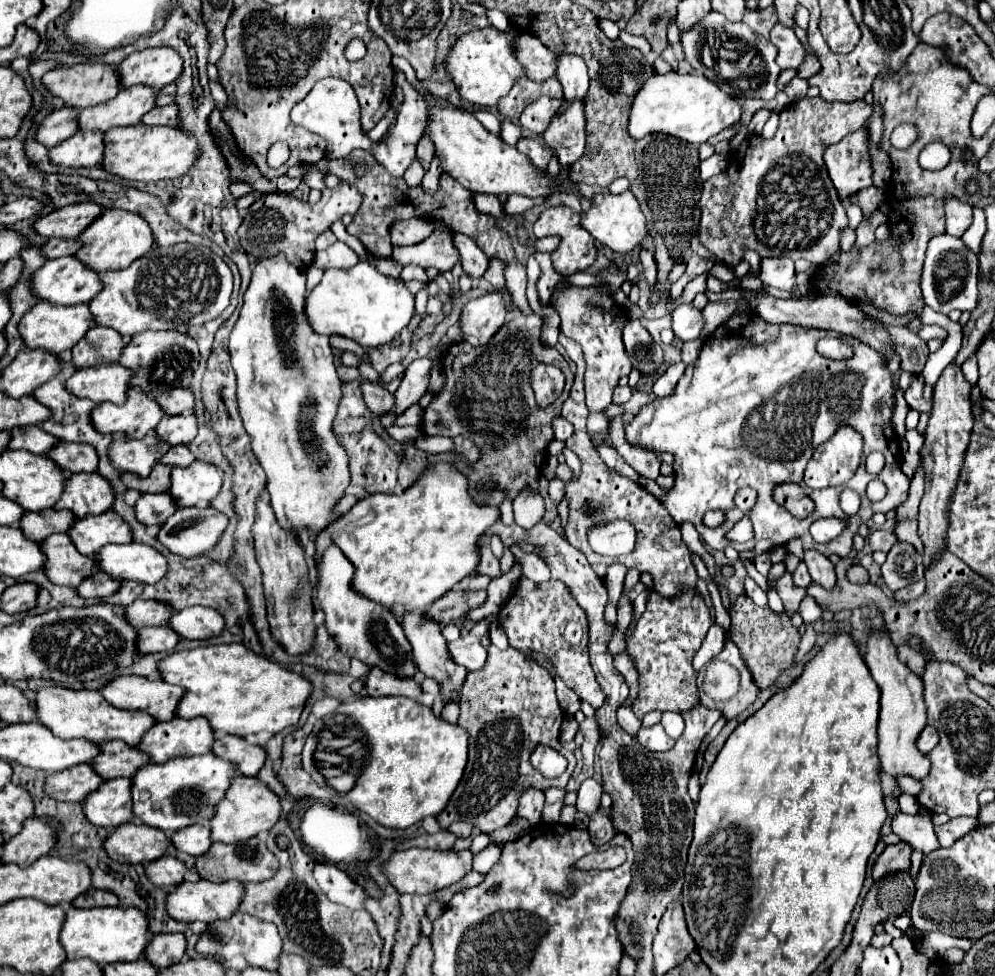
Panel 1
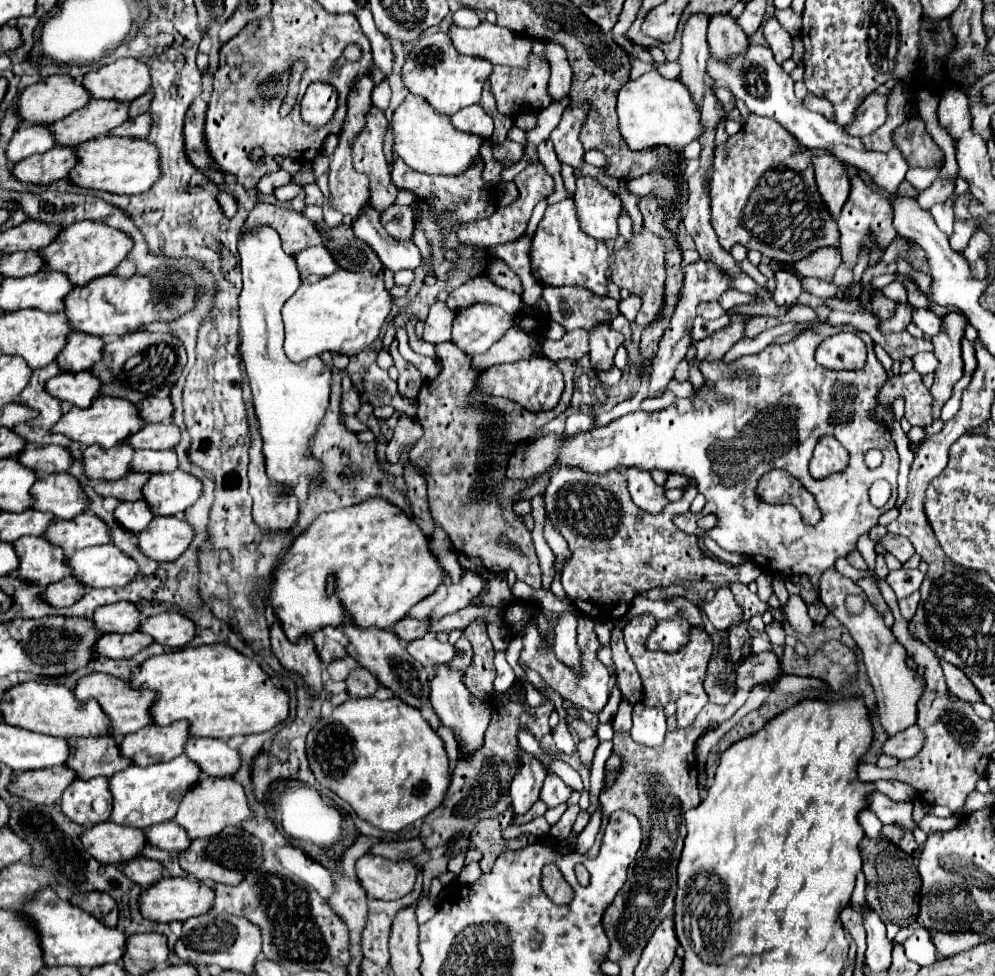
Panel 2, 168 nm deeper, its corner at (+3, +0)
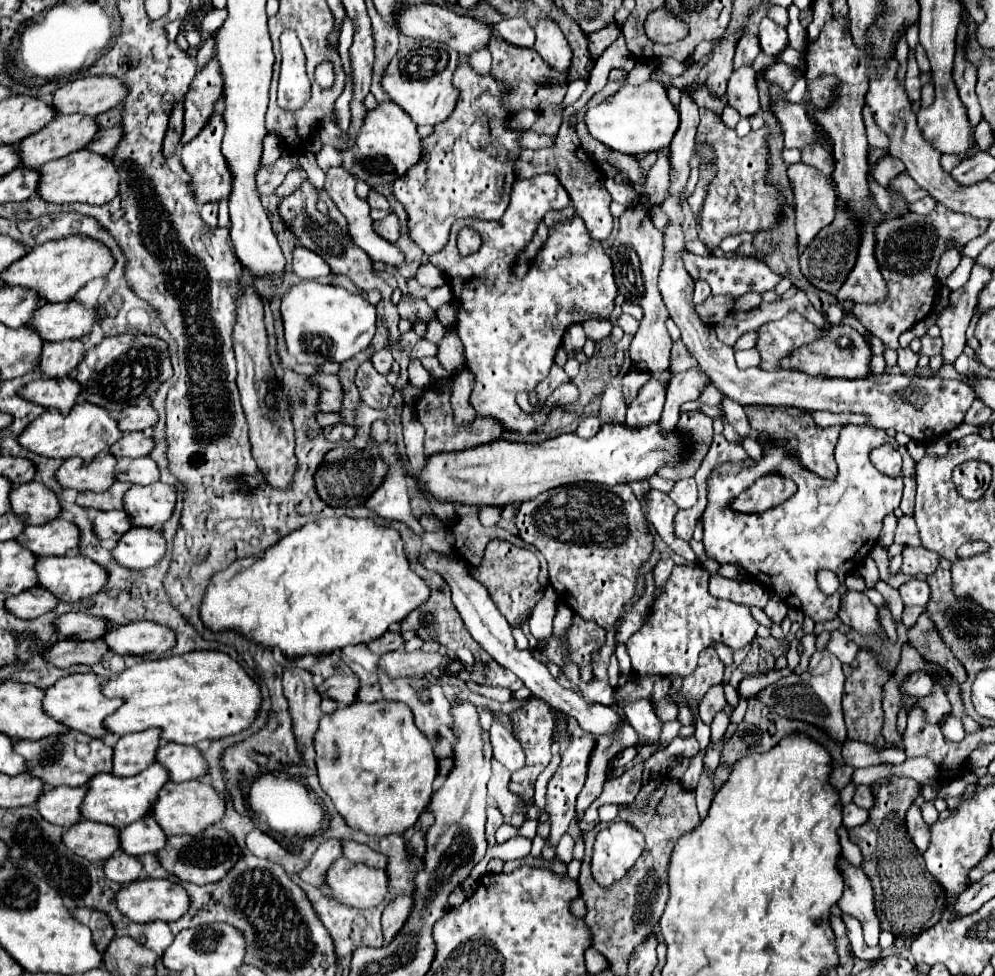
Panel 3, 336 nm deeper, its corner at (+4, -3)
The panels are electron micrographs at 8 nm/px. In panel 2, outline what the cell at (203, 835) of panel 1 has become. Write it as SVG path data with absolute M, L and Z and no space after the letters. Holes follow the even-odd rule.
M174 821L152 825L144 831L144 835L148 845L154 845L164 851L184 851L190 843L188 835L184 835L184 829L178 827L178 823Z

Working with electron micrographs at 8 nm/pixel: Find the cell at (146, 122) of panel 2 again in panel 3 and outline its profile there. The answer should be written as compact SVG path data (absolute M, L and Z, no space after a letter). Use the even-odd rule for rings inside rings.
M113 126L109 130L99 130L95 134L95 138L91 140L89 150L97 152L97 154L111 156L119 148L119 142L121 140L123 140L123 130L119 130L119 126Z

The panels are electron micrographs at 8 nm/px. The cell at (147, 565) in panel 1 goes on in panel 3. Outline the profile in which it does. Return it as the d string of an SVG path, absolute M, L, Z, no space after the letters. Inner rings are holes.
M79 552L39 558L35 570L39 574L39 584L63 602L79 602L107 586L107 570L91 562L91 558L83 558Z

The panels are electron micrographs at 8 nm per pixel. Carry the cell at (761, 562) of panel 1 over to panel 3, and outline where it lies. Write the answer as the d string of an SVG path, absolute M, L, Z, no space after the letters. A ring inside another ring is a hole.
M769 592L769 602L767 602L767 606L763 610L773 622L781 624L781 618L787 614L787 604L775 592Z

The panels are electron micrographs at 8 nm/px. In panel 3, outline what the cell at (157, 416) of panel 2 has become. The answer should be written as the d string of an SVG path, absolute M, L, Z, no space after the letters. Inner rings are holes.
M131 406L127 410L123 410L121 418L119 418L119 428L123 432L133 432L133 430L151 430L155 426L155 422L159 420L159 414L155 410L151 410L151 406Z

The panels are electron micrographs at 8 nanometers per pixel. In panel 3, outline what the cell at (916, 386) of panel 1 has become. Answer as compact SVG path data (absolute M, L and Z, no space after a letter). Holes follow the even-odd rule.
M683 88L681 90L681 102L679 102L679 116L681 116L681 126L675 134L675 138L671 140L671 146L667 148L667 158L669 158L669 190L665 200L661 202L661 210L665 214L669 214L669 224L663 228L663 264L661 264L661 272L659 272L659 290L663 296L663 302L669 310L669 316L673 318L673 322L677 324L677 328L681 330L683 336L683 344L687 346L687 350L693 354L693 358L699 362L699 366L703 370L707 370L713 386L717 386L723 394L727 394L729 398L733 398L735 402L739 402L741 406L747 404L785 404L785 406L797 406L797 408L805 408L805 410L827 410L827 412L855 412L855 414L869 414L869 424L877 426L877 428L893 428L897 432L905 432L909 438L921 442L921 444L929 444L935 442L937 438L941 438L945 432L949 432L951 428L957 428L961 424L961 420L965 418L971 402L975 400L975 394L971 394L971 386L961 384L957 380L947 380L947 378L929 378L929 376L905 376L905 374L877 374L877 376L869 376L863 380L843 380L843 378L809 378L803 372L793 372L793 370L761 370L761 368L747 368L747 370L739 370L733 358L733 348L721 344L715 336L713 326L703 324L699 314L695 312L693 306L693 278L687 274L685 266L683 266L683 252L685 252L685 242L683 234L683 208L681 204L685 202L685 186L689 182L689 160L695 154L695 138L697 138L697 126L699 126L699 106L697 102L691 98L691 88Z

